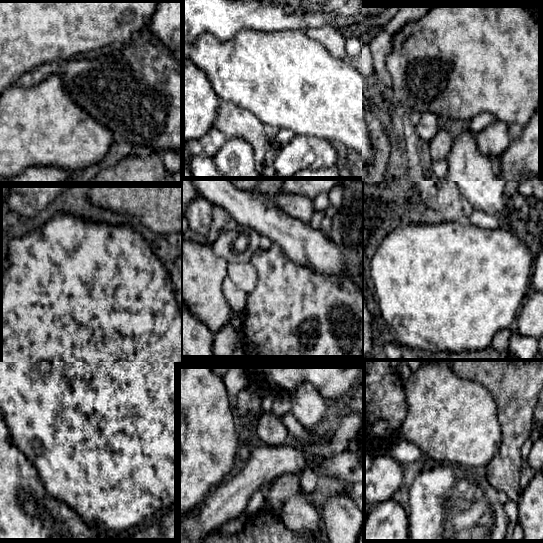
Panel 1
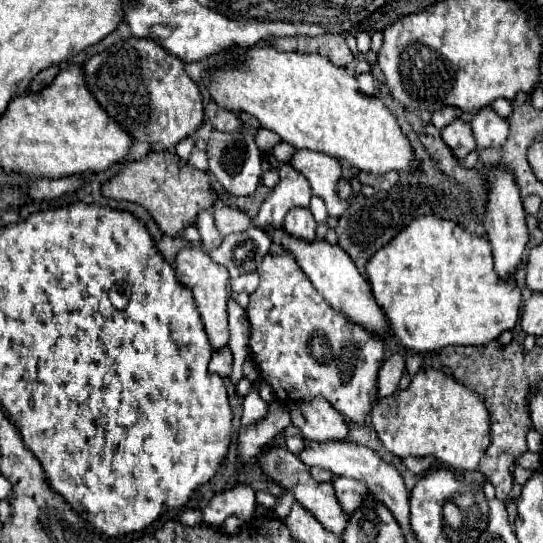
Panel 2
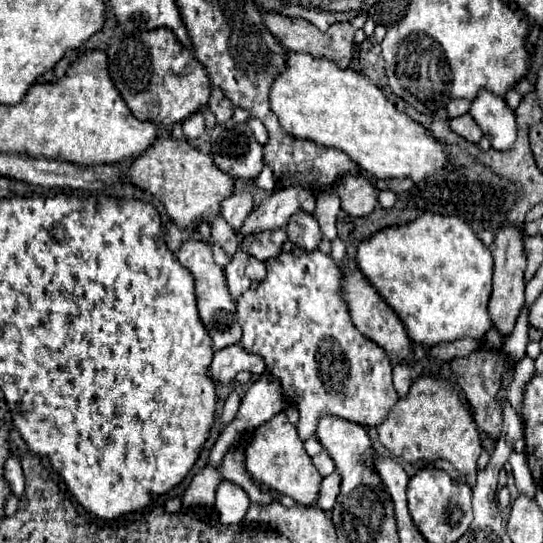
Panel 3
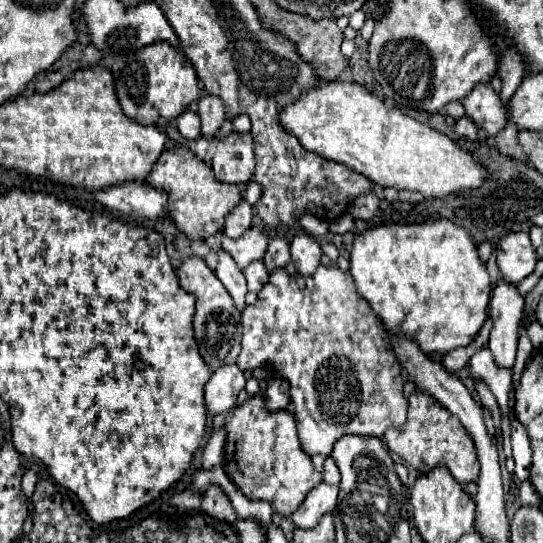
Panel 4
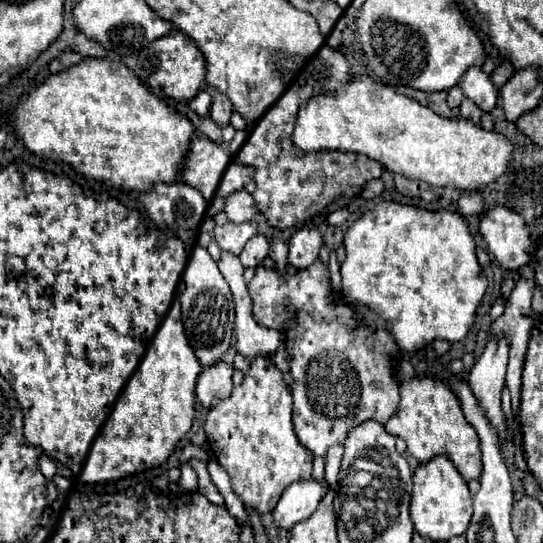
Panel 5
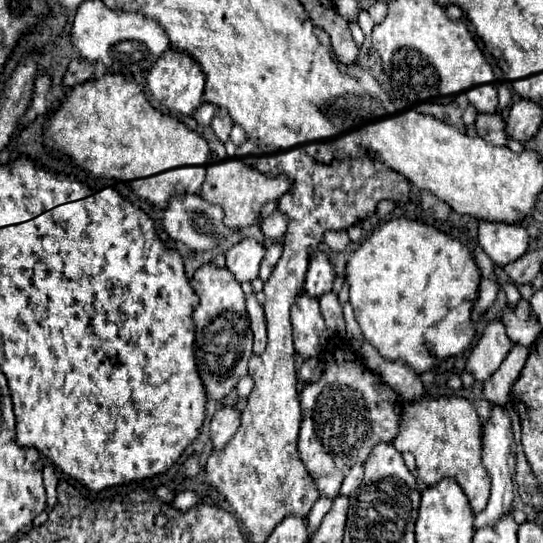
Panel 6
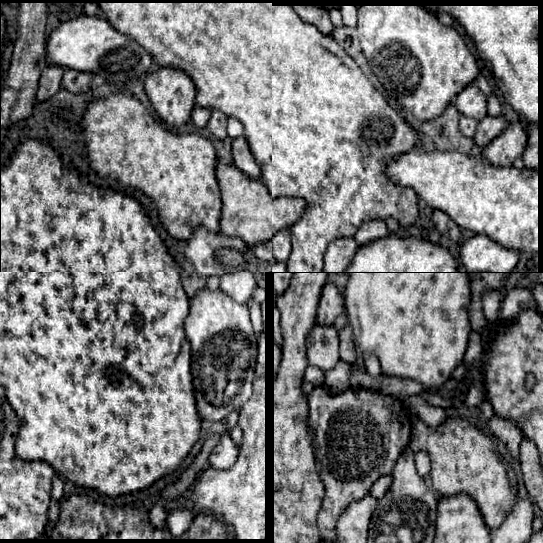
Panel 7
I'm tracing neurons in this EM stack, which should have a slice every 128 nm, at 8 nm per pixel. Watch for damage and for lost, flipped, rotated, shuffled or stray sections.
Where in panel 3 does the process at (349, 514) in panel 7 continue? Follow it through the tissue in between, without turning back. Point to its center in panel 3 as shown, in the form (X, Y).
(311, 531)

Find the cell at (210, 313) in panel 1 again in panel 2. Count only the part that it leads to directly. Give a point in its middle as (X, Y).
(208, 280)

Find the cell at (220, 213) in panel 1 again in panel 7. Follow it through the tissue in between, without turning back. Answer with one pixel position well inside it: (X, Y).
(281, 243)

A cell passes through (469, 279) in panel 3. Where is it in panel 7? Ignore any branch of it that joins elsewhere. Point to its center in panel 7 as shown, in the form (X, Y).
(408, 297)

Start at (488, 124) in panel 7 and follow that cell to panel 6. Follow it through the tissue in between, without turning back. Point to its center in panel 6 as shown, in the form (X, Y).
(490, 127)

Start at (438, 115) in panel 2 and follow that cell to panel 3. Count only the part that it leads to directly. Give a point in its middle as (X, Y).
(457, 108)

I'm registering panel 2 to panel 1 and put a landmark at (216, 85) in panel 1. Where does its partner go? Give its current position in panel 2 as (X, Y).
(213, 90)

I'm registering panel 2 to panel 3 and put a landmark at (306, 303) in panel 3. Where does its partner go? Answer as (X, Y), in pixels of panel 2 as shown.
(306, 311)

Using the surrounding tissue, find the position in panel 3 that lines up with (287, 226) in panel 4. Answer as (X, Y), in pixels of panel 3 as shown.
(289, 218)

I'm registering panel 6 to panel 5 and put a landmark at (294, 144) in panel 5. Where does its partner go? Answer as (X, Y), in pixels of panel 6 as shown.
(309, 155)

